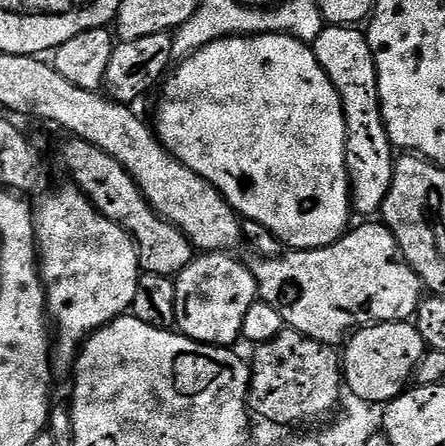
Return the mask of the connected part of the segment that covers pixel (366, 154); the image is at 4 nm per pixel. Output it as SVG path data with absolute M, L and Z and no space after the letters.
M325 26L310 44L322 70L330 78L342 102L346 122L346 170L350 204L360 218L372 218L381 211L392 185L394 149L386 134L378 98L378 76L367 35L356 26Z

